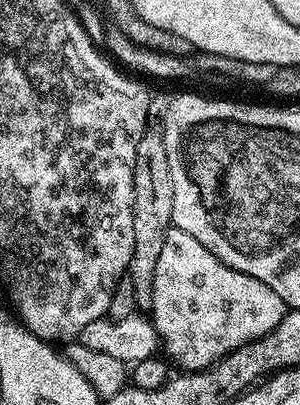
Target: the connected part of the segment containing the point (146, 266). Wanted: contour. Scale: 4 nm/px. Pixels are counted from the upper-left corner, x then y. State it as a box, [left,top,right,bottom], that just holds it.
[129,125,173,312]

